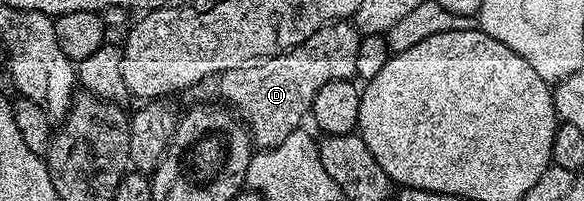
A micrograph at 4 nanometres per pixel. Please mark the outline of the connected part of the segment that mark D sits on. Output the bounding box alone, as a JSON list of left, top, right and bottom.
[188,20,360,150]

